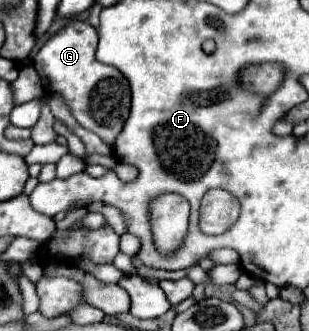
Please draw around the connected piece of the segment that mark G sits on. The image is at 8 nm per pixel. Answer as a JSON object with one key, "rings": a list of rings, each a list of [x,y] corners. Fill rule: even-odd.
{"rings":[[[70,21],[64,29],[60,29],[40,47],[34,57],[34,67],[40,69],[40,75],[46,79],[46,89],[66,99],[78,123],[100,135],[108,145],[112,145],[130,113],[130,85],[128,79],[116,67],[102,65],[100,61],[96,61],[96,43],[98,33],[90,23]],[[100,81],[104,81],[104,85],[100,85]]]}

